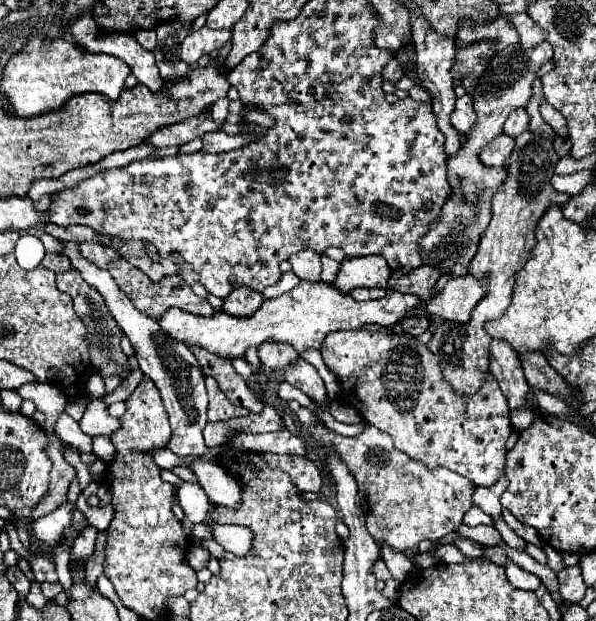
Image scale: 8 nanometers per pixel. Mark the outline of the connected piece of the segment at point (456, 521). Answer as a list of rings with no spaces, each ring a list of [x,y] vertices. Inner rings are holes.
[[[299,408],[297,418],[317,442],[333,442],[339,458],[347,464],[349,472],[355,474],[359,498],[367,516],[367,530],[377,542],[387,542],[395,550],[409,552],[421,540],[435,542],[455,532],[463,522],[463,514],[473,506],[473,492],[477,486],[471,480],[447,468],[431,470],[405,452],[395,452],[395,446],[385,432],[367,426],[361,436],[345,438],[319,424],[315,414],[307,408]]]

